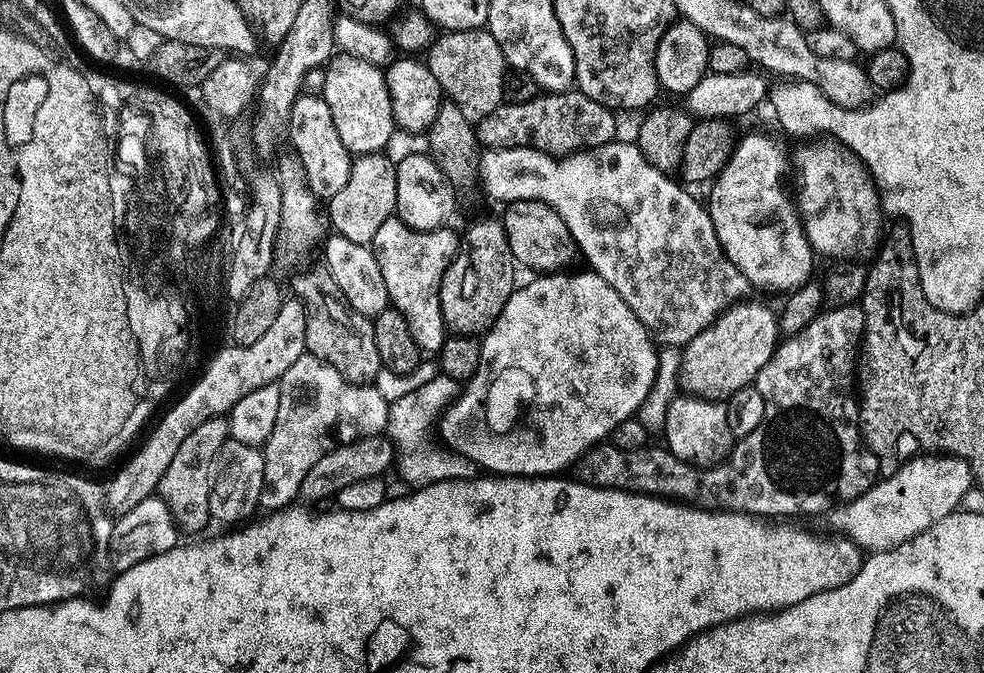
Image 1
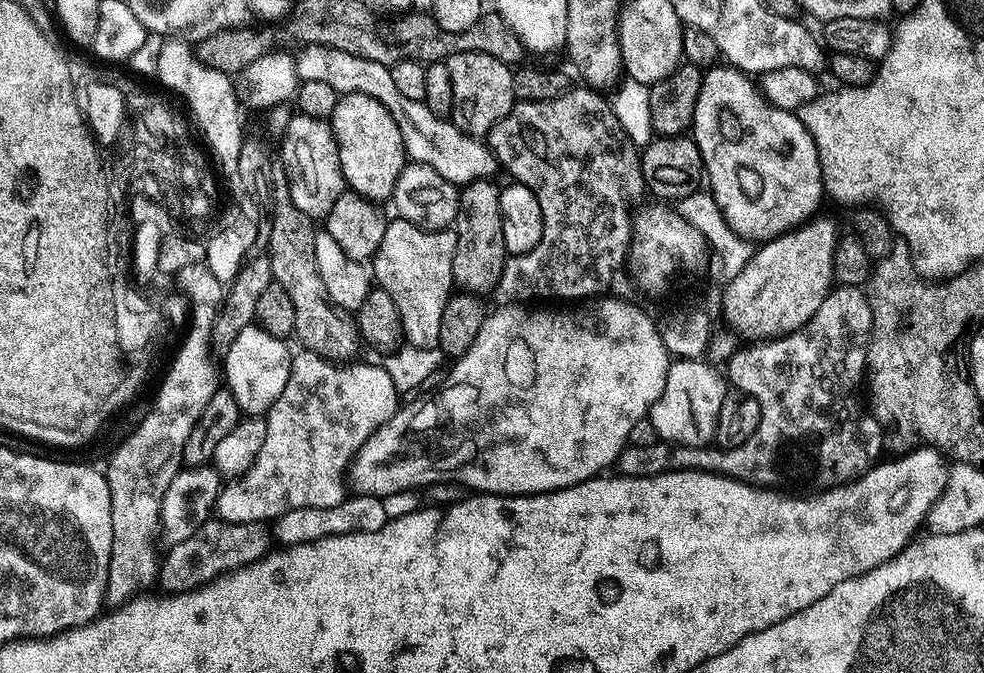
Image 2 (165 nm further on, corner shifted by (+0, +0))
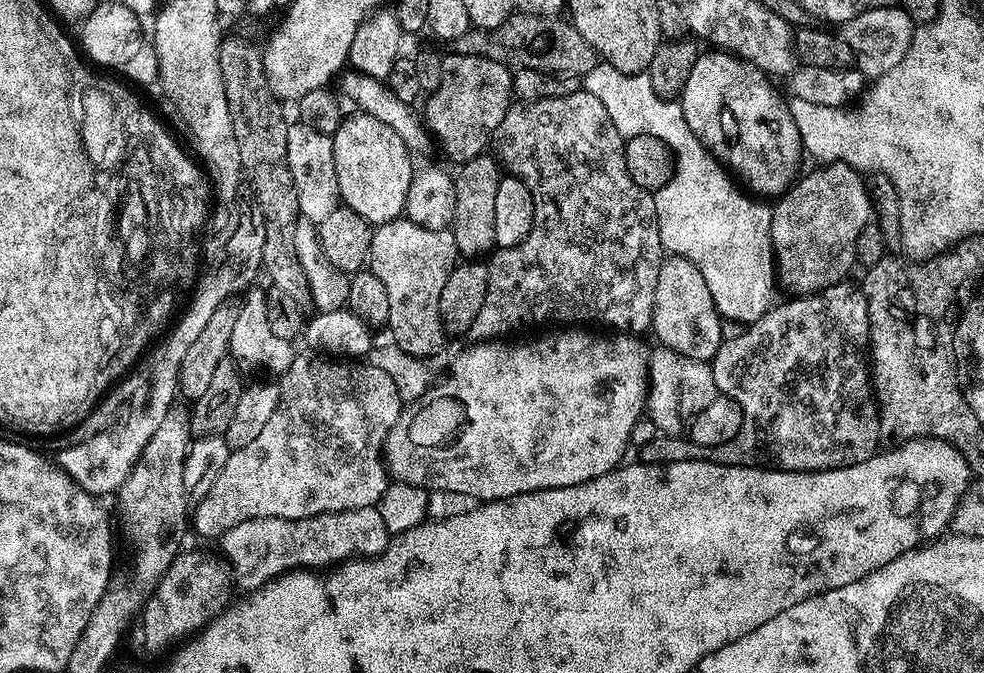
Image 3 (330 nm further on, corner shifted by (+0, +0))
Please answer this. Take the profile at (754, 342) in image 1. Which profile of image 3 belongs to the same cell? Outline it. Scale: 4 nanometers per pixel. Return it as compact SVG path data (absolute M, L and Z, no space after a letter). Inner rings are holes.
M824 164L816 166L809 176L801 175L791 185L787 194L779 197L780 202L772 211L772 244L778 259L779 269L790 283L804 294L821 292L832 284L842 284L849 279L848 271L857 267L856 243L862 230L873 223L872 198L868 194L865 177L848 164Z

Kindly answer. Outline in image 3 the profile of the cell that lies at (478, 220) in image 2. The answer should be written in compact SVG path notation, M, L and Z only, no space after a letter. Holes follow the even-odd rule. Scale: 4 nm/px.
M481 154L467 161L459 173L455 173L456 181L456 216L452 219L450 231L456 239L456 250L464 258L480 258L496 248L494 238L494 210L498 186L502 179L502 168L495 155Z

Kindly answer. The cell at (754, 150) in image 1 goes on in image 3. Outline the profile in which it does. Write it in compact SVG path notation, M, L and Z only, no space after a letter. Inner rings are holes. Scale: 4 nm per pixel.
M705 51L694 62L694 70L690 70L690 78L686 78L684 91L678 97L690 130L694 130L697 138L729 169L749 176L758 187L765 188L768 192L781 193L797 179L796 167L800 164L800 156L802 157L798 126L794 126L794 118L785 97L780 97L772 85L775 83L748 61L741 60L731 52L708 51L712 52Z

